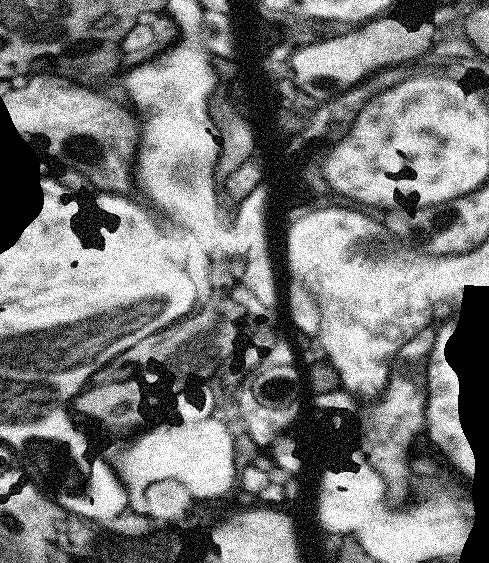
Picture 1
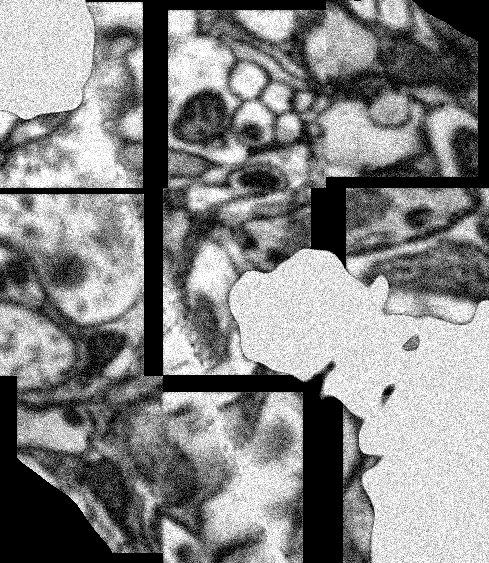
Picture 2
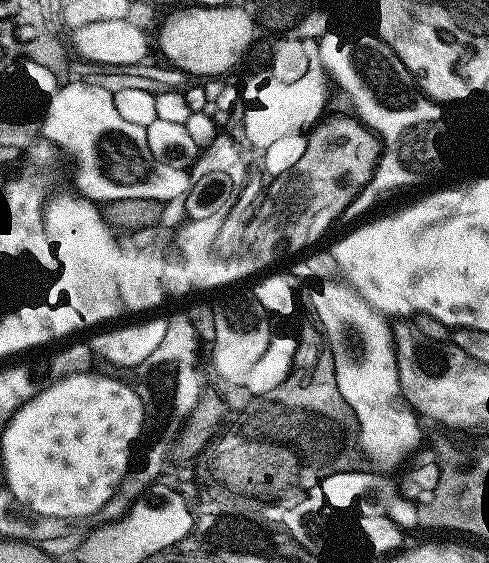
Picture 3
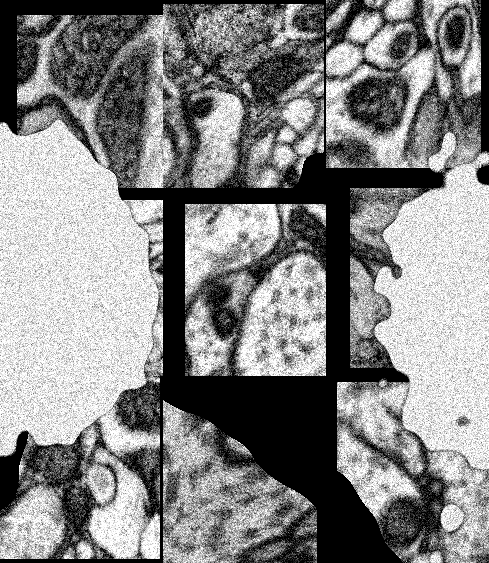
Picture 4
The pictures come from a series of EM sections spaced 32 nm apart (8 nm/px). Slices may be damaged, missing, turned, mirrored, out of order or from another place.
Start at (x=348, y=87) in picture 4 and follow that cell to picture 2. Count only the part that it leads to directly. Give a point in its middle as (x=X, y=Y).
(x=188, y=69)

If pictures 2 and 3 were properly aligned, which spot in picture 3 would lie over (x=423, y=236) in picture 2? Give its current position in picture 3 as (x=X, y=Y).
(x=358, y=196)

